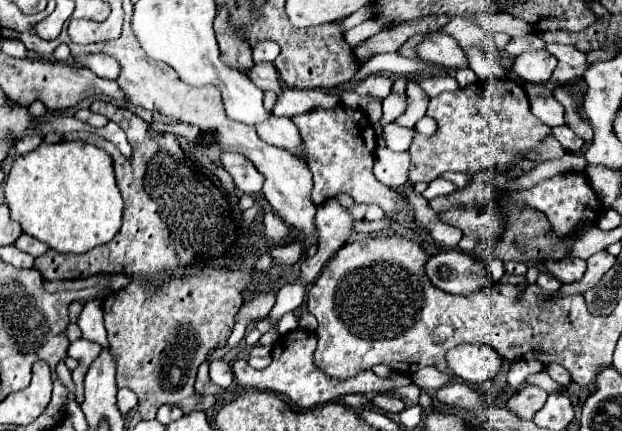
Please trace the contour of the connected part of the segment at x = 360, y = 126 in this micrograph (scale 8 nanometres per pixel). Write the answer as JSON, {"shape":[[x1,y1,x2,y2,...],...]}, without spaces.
{"shape":[[337,105,335,109,315,109,313,113,293,117,293,123,299,127,305,153,309,155,309,169,315,183,311,199,315,205,325,203,329,197,335,197,339,193,347,193,357,203,379,205,391,219,413,219,411,203,401,193,381,185,373,177,373,149,377,141,375,131,369,125,369,119,363,117,361,109,351,109,347,105]]}

